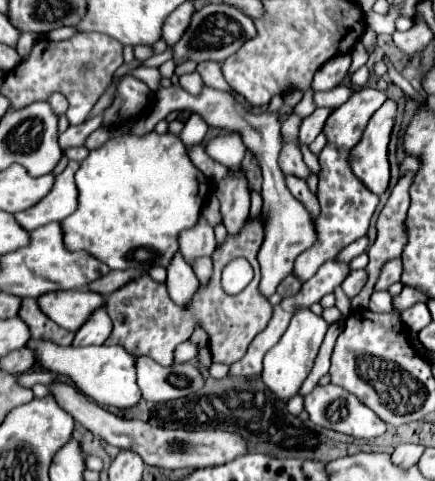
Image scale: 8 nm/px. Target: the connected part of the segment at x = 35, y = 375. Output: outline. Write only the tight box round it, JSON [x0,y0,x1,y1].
[18,370,58,388]

